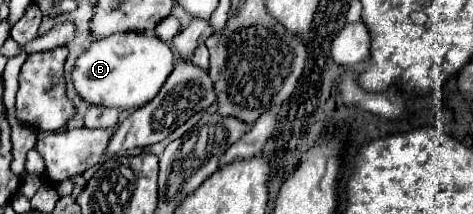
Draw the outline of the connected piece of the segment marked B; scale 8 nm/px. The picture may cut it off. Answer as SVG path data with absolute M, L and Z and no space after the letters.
M127 32L93 42L89 50L85 50L75 60L71 80L77 94L87 104L119 110L137 110L157 96L163 82L171 74L173 64L173 50L157 36L149 36L143 32Z

